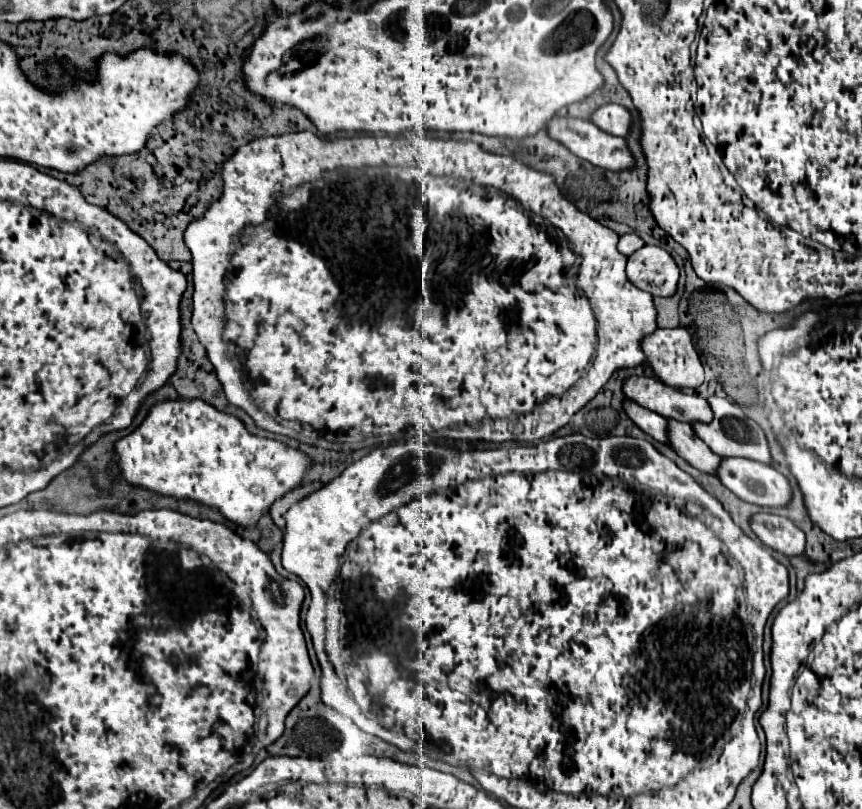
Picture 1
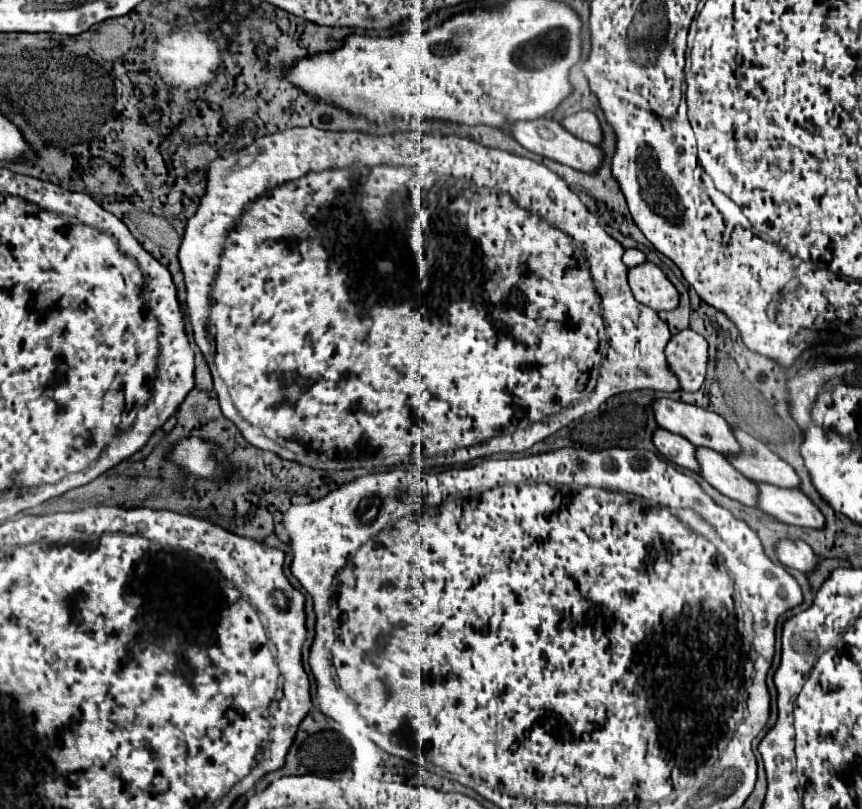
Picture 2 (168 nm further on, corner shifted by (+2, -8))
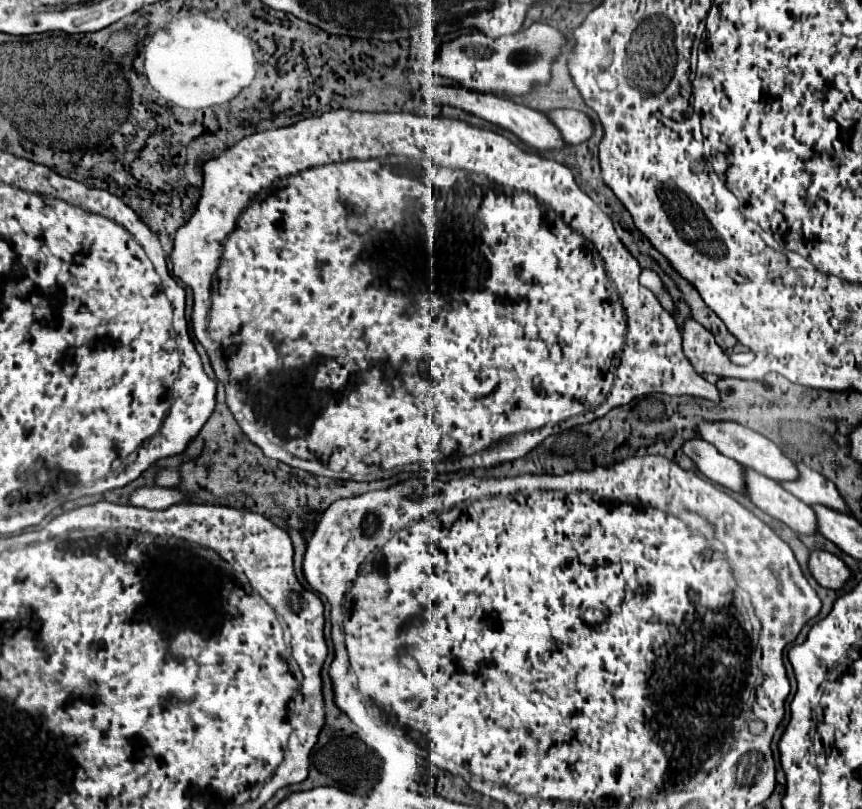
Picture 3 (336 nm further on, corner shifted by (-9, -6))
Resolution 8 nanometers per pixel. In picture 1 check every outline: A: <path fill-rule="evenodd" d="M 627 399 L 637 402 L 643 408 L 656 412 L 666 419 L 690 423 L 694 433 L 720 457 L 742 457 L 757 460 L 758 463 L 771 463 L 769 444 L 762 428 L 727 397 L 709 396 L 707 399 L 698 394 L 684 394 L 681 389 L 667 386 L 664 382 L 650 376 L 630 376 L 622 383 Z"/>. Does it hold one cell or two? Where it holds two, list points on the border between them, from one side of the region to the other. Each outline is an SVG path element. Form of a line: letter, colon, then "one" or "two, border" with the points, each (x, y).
A: two, border (707, 399), (706, 401), (712, 412), (712, 418), (708, 422), (695, 421), (690, 423)

